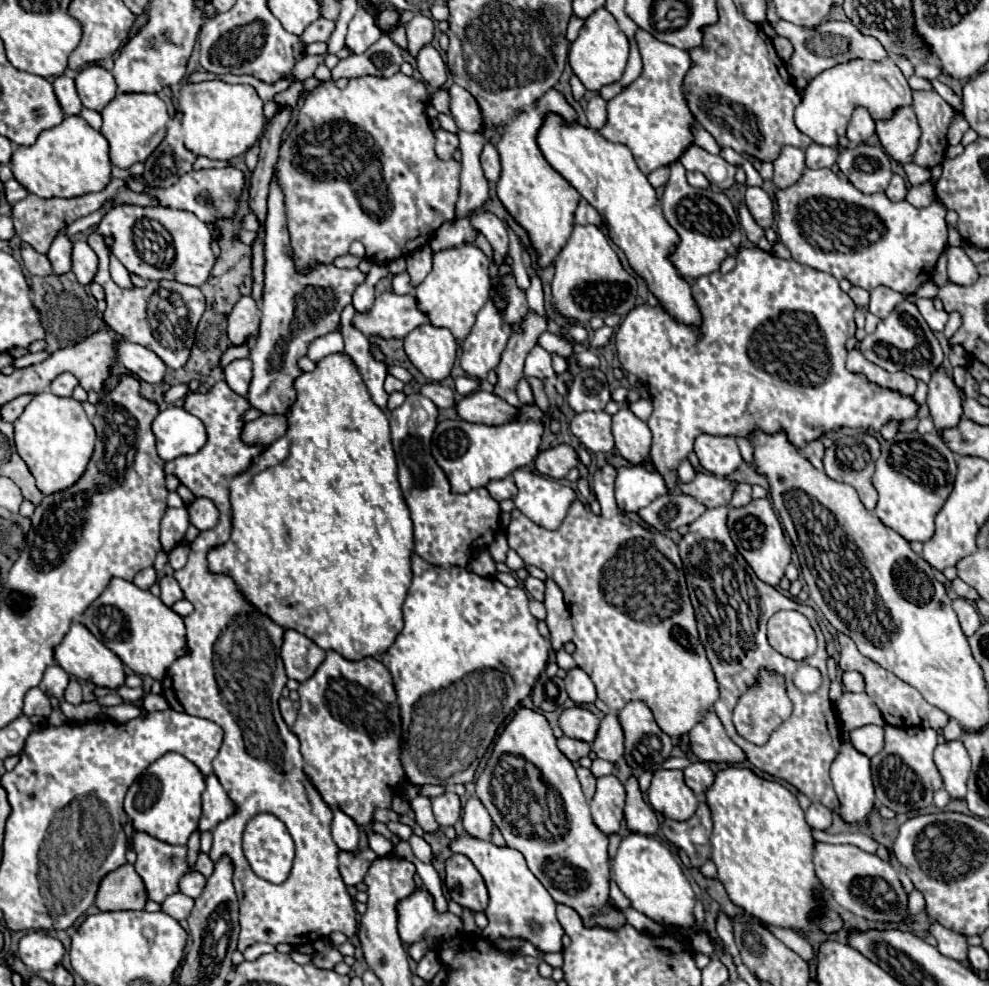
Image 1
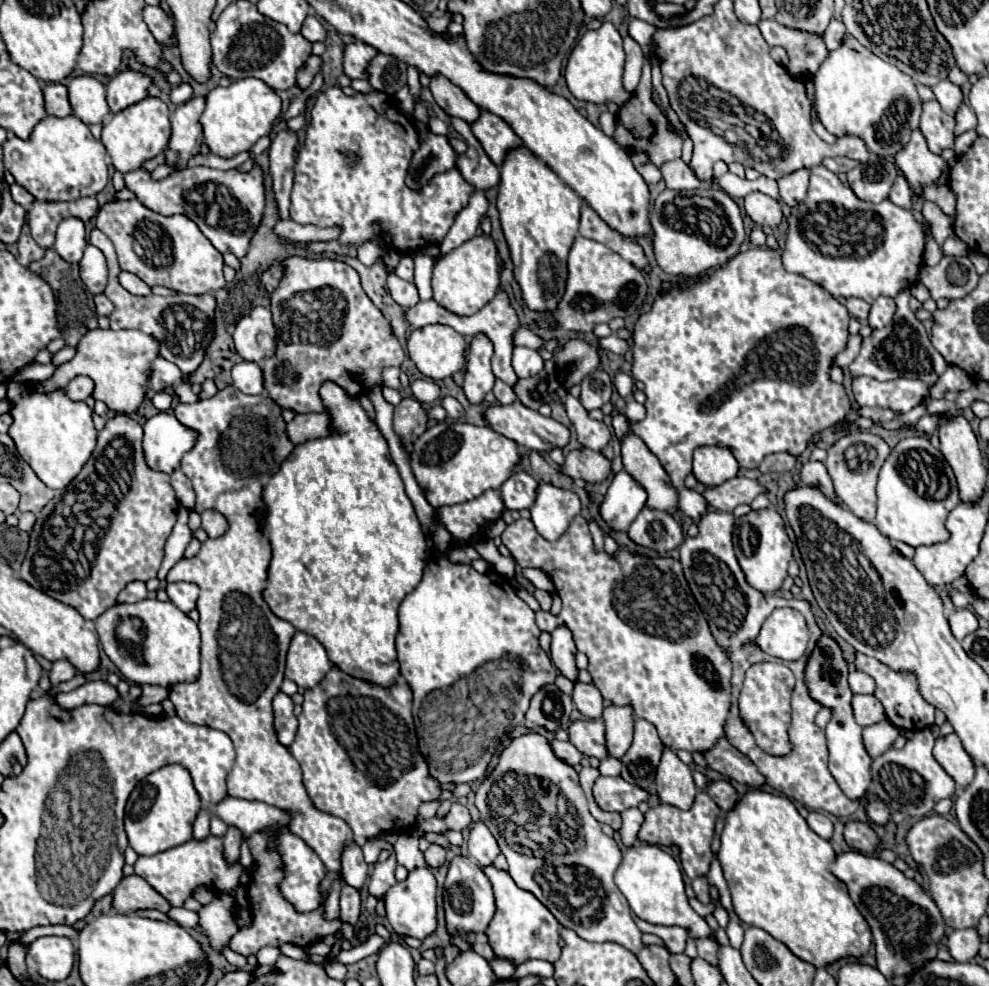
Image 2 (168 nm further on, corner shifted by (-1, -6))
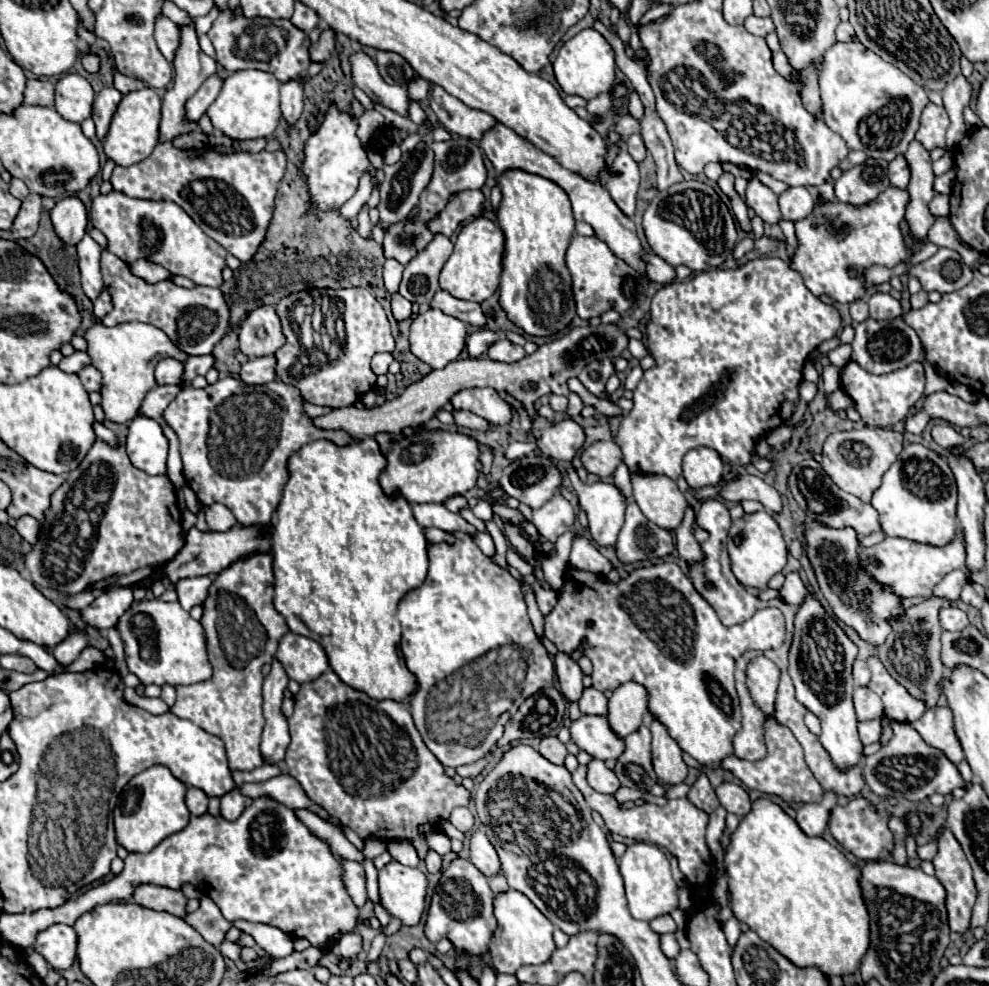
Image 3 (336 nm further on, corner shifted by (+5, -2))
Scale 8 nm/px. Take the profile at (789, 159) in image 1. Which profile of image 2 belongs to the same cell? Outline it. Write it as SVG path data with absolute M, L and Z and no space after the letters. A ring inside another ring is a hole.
M800 169L800 171L794 171L786 177L782 177L778 181L778 187L780 187L780 199L788 207L802 203L808 193L808 169Z

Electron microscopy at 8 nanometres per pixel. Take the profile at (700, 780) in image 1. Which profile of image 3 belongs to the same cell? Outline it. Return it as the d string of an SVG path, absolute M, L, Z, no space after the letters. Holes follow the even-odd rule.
M722 783L716 789L716 797L728 813L734 813L734 815L742 817L742 815L746 815L746 811L750 811L750 797L748 797L746 789L740 787L740 785Z

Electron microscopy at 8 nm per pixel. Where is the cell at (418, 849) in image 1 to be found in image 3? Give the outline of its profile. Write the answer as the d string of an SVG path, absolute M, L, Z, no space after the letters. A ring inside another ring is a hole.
M390 861L384 869L378 873L378 891L380 891L380 905L396 919L402 921L402 925L414 927L418 925L424 907L426 907L426 875L416 867L406 867L398 861Z

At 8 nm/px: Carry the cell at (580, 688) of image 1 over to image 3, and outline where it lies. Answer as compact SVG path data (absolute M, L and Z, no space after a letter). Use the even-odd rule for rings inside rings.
M586 687L582 697L580 697L580 711L584 715L606 715L606 695L596 691L594 687Z

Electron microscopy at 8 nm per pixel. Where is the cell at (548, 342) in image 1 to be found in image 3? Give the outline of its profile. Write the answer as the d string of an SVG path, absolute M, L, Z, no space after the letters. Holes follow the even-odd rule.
M480 329L476 333L472 333L466 341L466 349L470 353L470 357L480 357L482 353L488 351L490 345L494 345L496 341L500 341L500 333L496 331L490 331L490 329Z

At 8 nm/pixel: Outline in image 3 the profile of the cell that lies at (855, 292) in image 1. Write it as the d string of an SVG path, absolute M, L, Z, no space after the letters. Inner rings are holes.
M860 299L860 301L850 303L850 315L852 315L852 319L854 319L856 323L868 319L868 305L866 305L866 301Z

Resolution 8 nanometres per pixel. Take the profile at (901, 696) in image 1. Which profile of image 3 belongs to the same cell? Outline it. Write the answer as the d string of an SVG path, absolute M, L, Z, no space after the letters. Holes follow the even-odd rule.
M872 655L866 659L870 671L872 671L872 679L870 679L870 689L882 699L884 703L884 715L888 719L900 721L900 723L914 723L916 719L920 719L926 711L926 705L912 697L908 693L908 689L904 685L900 685L882 665L878 655Z

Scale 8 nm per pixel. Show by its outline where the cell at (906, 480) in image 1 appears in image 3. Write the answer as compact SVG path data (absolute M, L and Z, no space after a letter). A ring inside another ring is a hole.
M920 443L904 445L898 459L884 473L882 485L874 491L872 507L880 515L882 531L890 537L942 547L954 539L958 529L954 475L944 457Z

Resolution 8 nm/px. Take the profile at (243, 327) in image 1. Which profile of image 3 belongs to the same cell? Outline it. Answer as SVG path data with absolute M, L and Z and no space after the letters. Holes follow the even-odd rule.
M258 307L240 323L238 333L240 351L246 357L266 357L274 355L282 343L284 335L280 329L280 319L274 307Z

